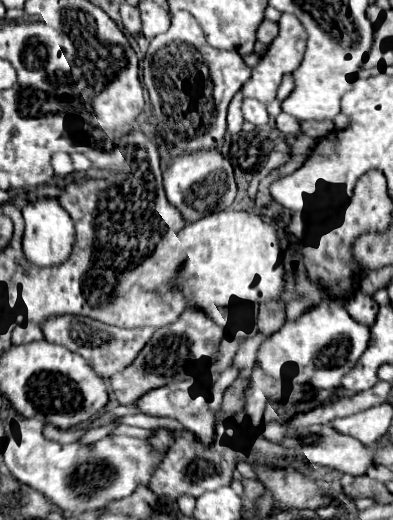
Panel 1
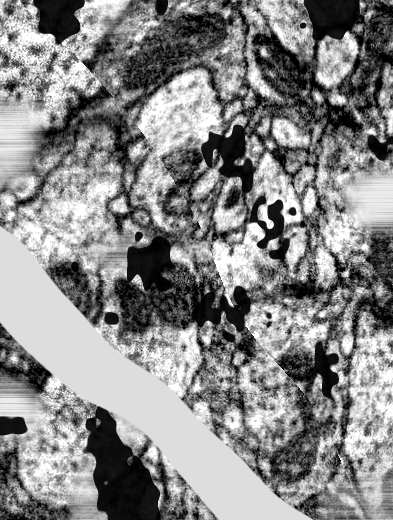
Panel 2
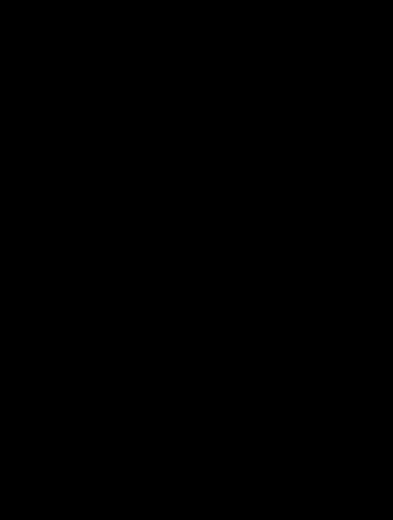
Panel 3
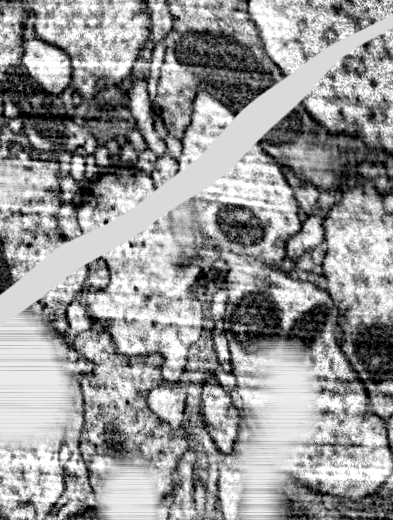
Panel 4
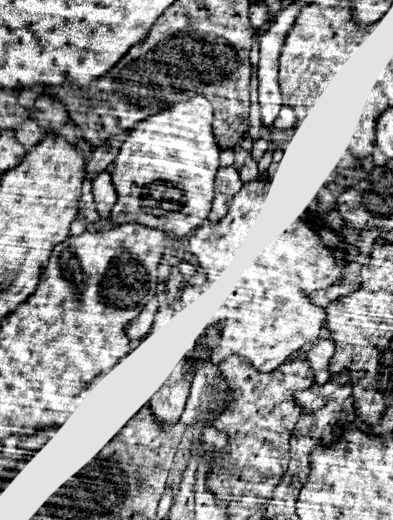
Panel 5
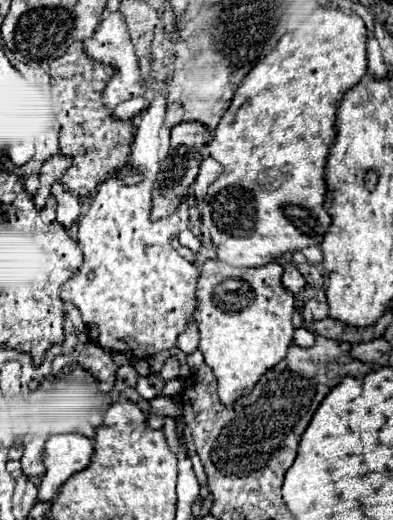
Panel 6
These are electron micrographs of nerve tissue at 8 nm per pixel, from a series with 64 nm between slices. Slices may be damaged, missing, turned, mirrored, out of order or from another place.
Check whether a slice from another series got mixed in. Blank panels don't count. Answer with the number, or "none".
1

